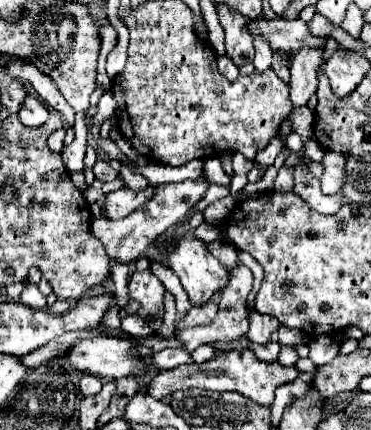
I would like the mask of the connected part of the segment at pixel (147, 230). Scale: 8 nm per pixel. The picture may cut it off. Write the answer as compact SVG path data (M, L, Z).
M204 171L200 173L198 179L186 179L182 183L160 185L160 187L156 187L156 195L148 203L144 203L142 207L132 211L128 217L118 219L118 221L110 221L106 217L94 219L92 221L92 235L104 243L110 259L116 259L120 263L130 263L146 251L146 247L150 245L152 239L156 239L160 233L164 233L174 223L182 221L192 211L192 207L206 195L208 187L210 187L210 183L208 183Z

